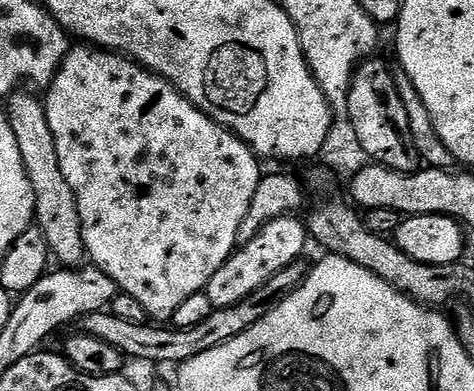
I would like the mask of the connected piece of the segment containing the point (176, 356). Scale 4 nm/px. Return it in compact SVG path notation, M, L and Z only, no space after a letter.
M302 260L294 261L289 267L285 267L285 271L277 271L277 275L273 275L273 279L269 279L269 283L265 283L265 287L257 287L257 291L253 291L253 295L241 299L241 303L237 303L233 307L212 309L211 314L205 319L201 319L201 323L197 323L197 327L177 329L164 327L159 323L145 325L129 323L125 319L117 319L115 313L104 311L90 313L89 316L82 318L81 329L91 337L109 343L109 347L113 347L124 358L136 357L139 361L152 361L155 365L171 364L172 367L178 367L189 359L193 359L193 355L202 355L205 351L213 351L213 347L221 347L221 343L229 343L229 339L233 339L237 335L241 335L241 331L253 327L253 323L260 321L263 314L273 311L273 307L285 303L285 299L289 299L289 295L303 282L309 272L308 266L306 264L303 266L303 264Z

